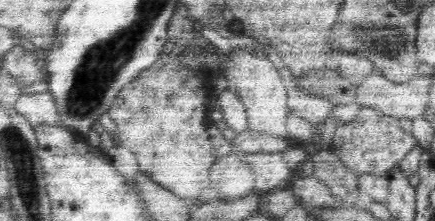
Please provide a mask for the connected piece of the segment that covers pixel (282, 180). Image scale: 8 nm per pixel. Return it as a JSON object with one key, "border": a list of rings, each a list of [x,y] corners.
{"border":[[[281,152],[247,155],[245,161],[251,165],[251,169],[257,177],[255,189],[261,189],[261,192],[263,189],[288,187],[296,174],[293,169],[285,164]]]}

